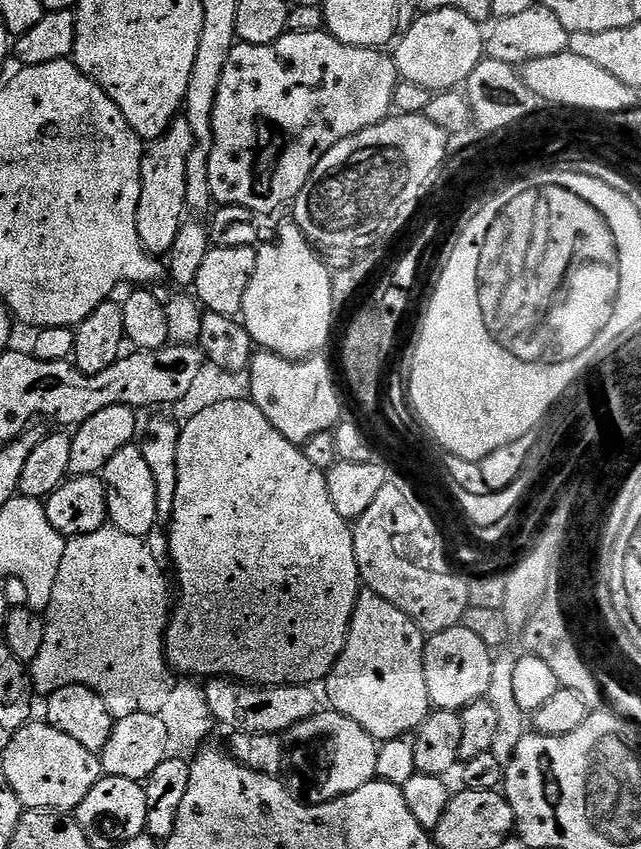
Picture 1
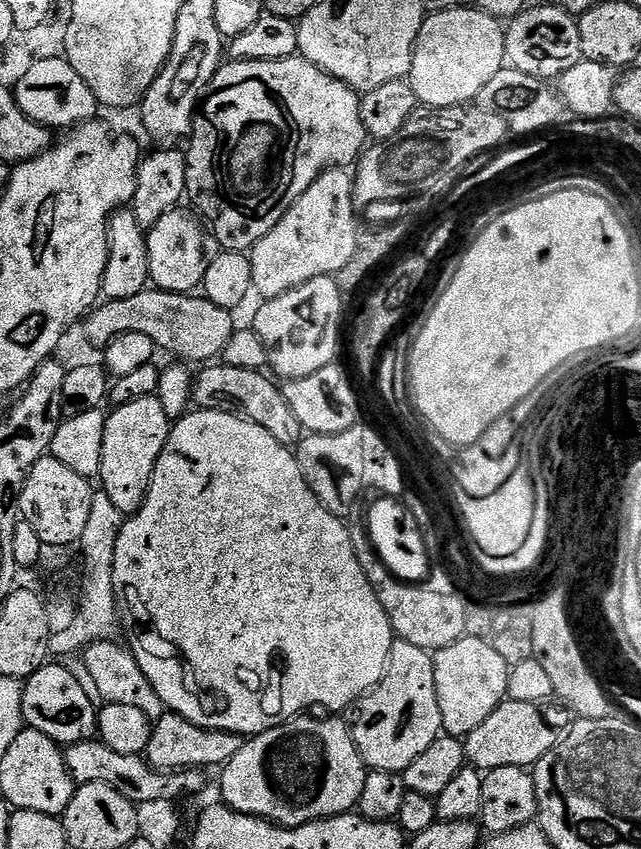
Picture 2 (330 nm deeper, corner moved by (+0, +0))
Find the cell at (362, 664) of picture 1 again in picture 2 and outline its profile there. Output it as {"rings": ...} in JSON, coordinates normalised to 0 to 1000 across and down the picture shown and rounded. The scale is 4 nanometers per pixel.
{"rings":[[[622,751],[613,753],[598,799],[573,820],[562,821],[554,835],[555,849],[548,849],[546,856],[559,888],[576,906],[627,912],[633,902],[640,902],[640,898],[646,898],[646,893],[652,893],[652,888],[660,888],[671,880],[671,874],[677,874],[693,862],[690,836],[683,836],[683,813],[677,808],[674,775],[676,769],[665,767],[663,763],[640,761],[640,756]]]}

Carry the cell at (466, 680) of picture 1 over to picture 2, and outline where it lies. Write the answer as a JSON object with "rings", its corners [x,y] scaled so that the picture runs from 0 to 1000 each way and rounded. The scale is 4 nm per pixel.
{"rings":[[[722,749],[694,763],[685,763],[676,771],[677,808],[683,813],[683,836],[690,836],[690,855],[700,867],[727,869],[777,832],[785,829],[793,819],[794,782],[771,761],[752,751]]]}

